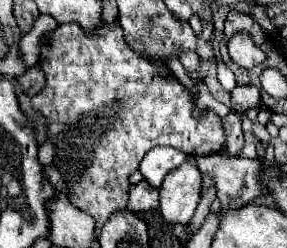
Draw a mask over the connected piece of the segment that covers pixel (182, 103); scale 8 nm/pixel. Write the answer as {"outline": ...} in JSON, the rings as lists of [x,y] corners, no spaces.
{"outline":[[[75,22],[59,24],[55,32],[49,32],[41,40],[39,66],[45,72],[47,84],[31,104],[47,120],[47,140],[57,146],[51,166],[63,174],[69,188],[69,202],[95,218],[95,232],[103,228],[111,214],[127,206],[129,176],[153,146],[173,146],[187,156],[217,154],[225,146],[221,118],[211,108],[199,110],[199,114],[193,116],[197,106],[189,88],[157,62],[131,50],[117,22],[101,24],[95,32],[85,32]]]}

